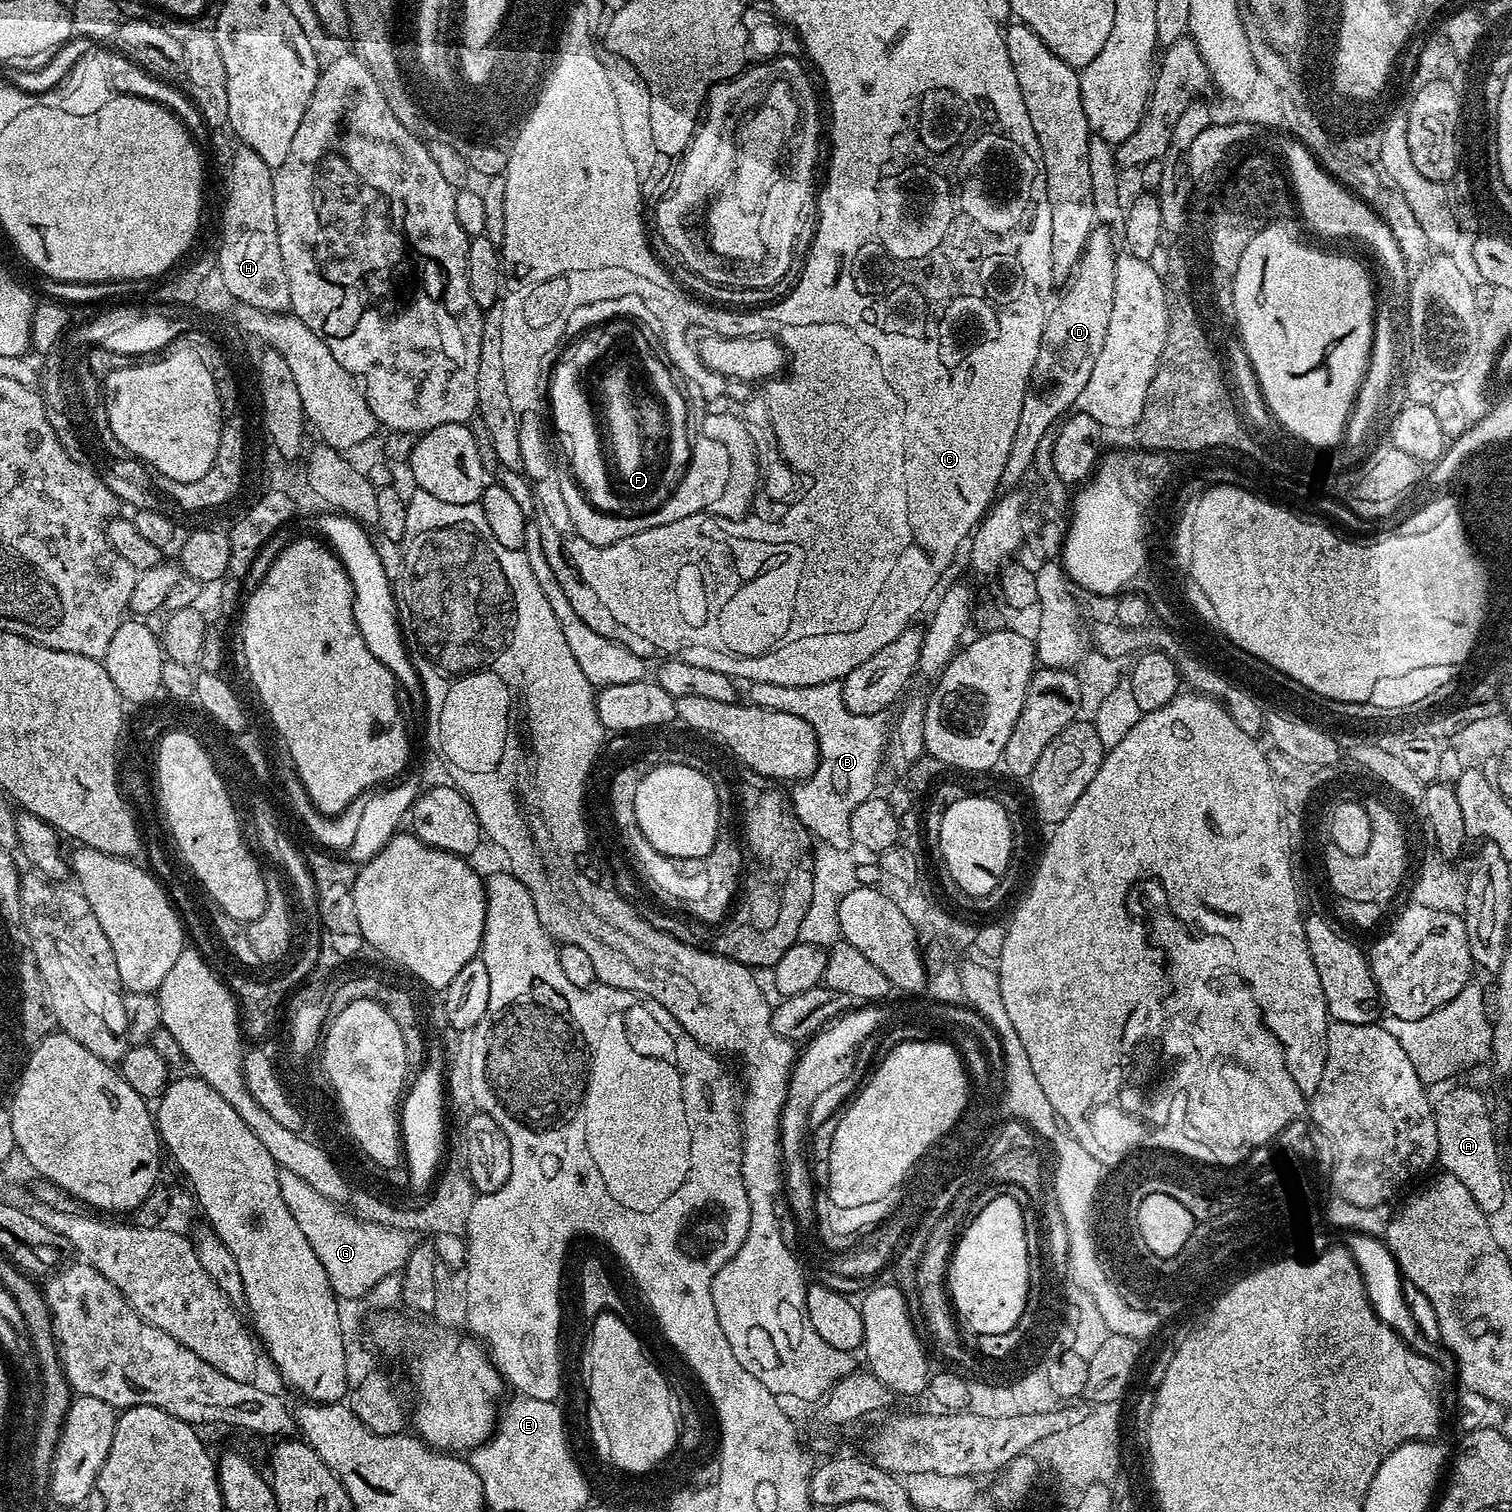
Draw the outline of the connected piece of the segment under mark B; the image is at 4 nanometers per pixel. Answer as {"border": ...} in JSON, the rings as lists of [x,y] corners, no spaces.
{"border":[[[752,682],[747,685],[747,703],[786,714],[798,714],[816,731],[820,762],[811,776],[799,781],[790,792],[792,808],[808,831],[821,844],[846,851],[853,847],[850,834],[850,814],[858,802],[877,791],[876,775],[884,754],[883,715],[850,714],[842,702],[840,684],[818,686],[778,686],[774,682]]]}

